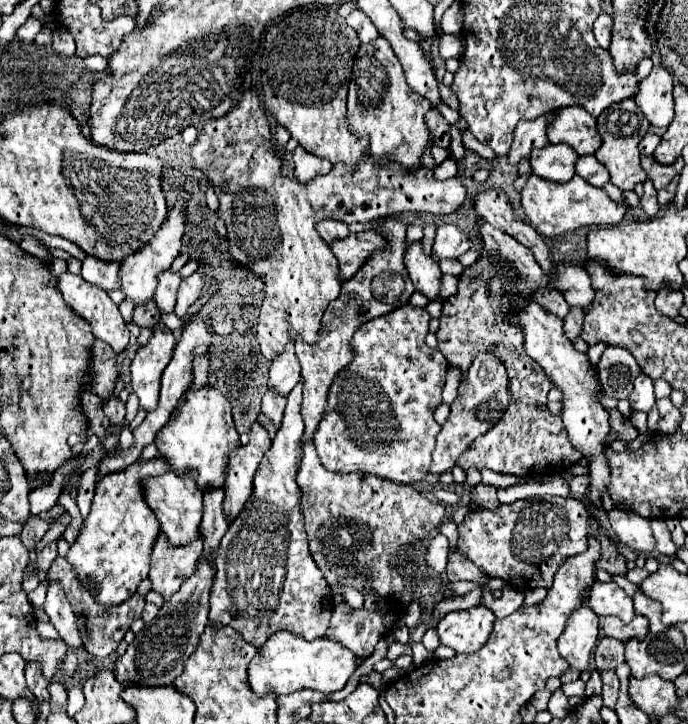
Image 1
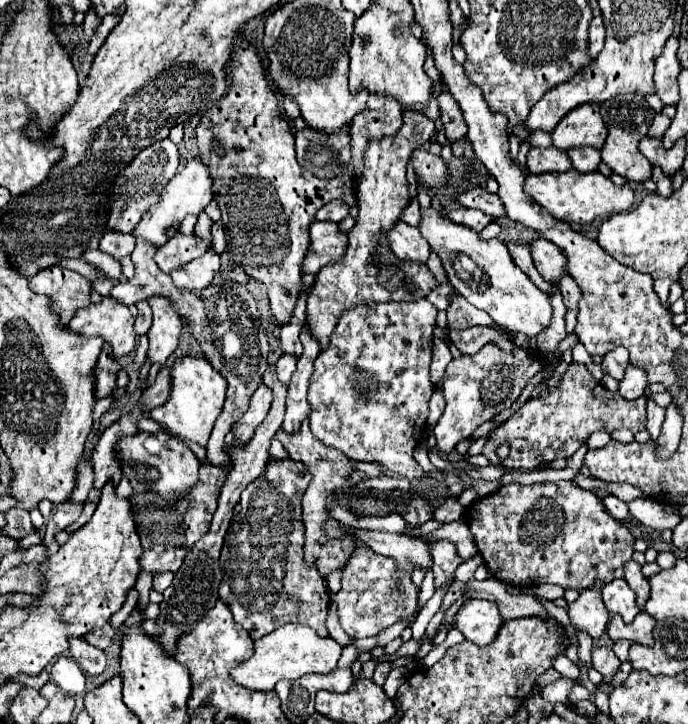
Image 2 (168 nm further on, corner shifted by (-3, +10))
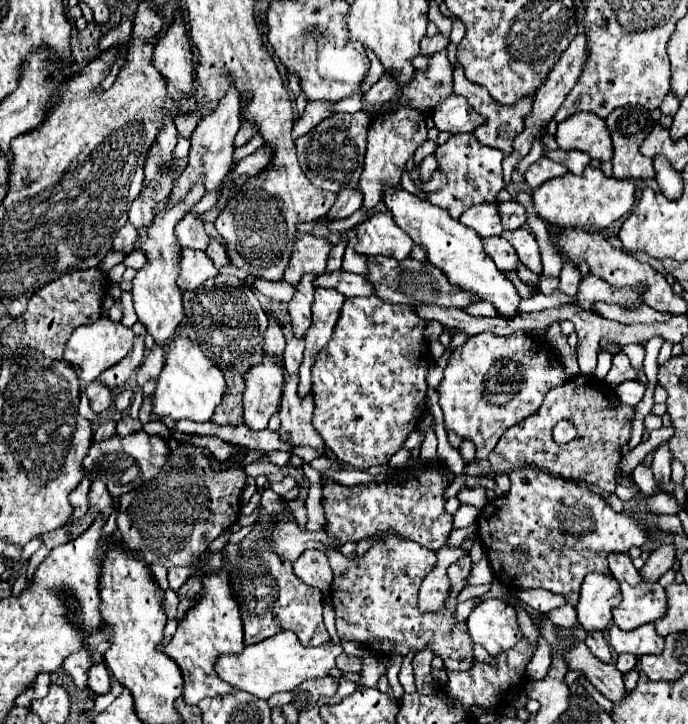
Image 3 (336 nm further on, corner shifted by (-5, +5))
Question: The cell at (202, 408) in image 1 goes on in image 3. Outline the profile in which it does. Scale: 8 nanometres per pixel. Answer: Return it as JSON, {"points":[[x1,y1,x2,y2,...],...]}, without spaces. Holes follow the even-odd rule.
{"points":[[177,337,167,351,167,359,163,365,161,375,157,377,157,389,153,399,153,413,177,419,189,419,189,421,209,421,215,407,221,403,221,397,227,389,225,377,219,371,215,363,209,361,209,357,203,355,199,343]]}

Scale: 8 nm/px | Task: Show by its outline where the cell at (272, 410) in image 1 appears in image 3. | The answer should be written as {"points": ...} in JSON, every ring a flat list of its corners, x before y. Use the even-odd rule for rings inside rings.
{"points":[[291,339,285,347,285,355,283,355,283,361,285,361,285,367,289,371,289,375,295,375,299,371,299,365,303,361,303,339]]}

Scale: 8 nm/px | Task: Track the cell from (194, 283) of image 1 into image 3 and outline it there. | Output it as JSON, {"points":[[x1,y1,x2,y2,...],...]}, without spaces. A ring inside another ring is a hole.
{"points":[[193,249,181,251,181,275,177,283,183,291,197,289,215,275,219,275,219,269,213,265,213,261,207,257,205,251,193,251]]}

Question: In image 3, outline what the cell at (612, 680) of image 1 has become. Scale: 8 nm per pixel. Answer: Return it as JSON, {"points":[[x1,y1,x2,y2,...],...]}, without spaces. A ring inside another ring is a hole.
{"points":[[595,631,595,635,587,635,585,643,587,643,589,651,591,651,597,659,601,659,601,661,605,661,605,663,611,663,611,647,609,647,607,641,603,639,603,633,601,633,601,631]]}

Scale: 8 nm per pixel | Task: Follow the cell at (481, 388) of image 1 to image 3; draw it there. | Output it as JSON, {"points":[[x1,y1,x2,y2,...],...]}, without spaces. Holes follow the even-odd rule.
{"points":[[523,331,507,337,495,333,471,335,465,345,451,353,439,385,445,431,471,439,477,447,477,459,487,459,499,437,511,425,535,413,547,391,567,379,559,355,543,337,529,337]]}

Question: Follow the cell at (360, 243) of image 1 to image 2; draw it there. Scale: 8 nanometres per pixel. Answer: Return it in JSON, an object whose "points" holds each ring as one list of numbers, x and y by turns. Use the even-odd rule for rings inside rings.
{"points":[[313,222,309,226,309,254,303,262,303,274,317,274,323,266,343,256,347,248,347,234,339,232,335,222]]}

